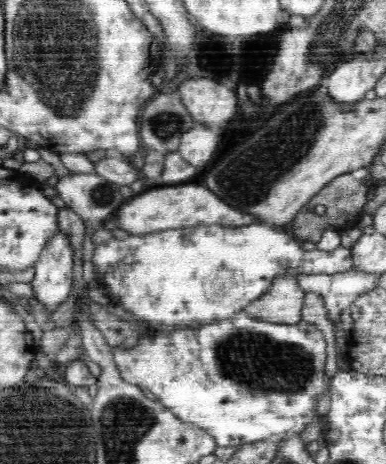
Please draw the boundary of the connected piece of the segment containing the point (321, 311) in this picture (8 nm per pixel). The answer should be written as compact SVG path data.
M306 293L302 319L308 323L314 324L325 337L327 343L327 351L336 351L336 340L334 335L334 324L329 319L329 311L326 309L322 296L318 293Z

